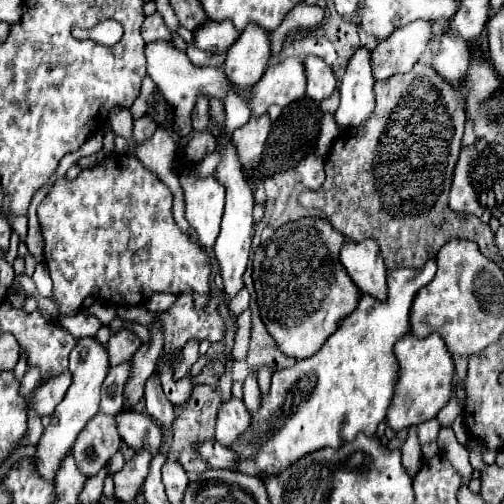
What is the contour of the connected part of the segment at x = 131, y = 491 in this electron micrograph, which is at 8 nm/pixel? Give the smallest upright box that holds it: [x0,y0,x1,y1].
[113,450,151,500]

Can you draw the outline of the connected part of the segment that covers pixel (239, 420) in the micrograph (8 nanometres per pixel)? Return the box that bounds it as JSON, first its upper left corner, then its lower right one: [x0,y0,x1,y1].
[215,396,251,446]

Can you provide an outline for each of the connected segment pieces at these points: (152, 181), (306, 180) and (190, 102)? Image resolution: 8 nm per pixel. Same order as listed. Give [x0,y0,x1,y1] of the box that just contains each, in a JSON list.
[[37,154,209,314],[297,154,325,190],[145,40,237,136]]

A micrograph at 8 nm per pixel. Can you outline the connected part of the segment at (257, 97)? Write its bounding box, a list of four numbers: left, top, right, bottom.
[239,58,305,116]

